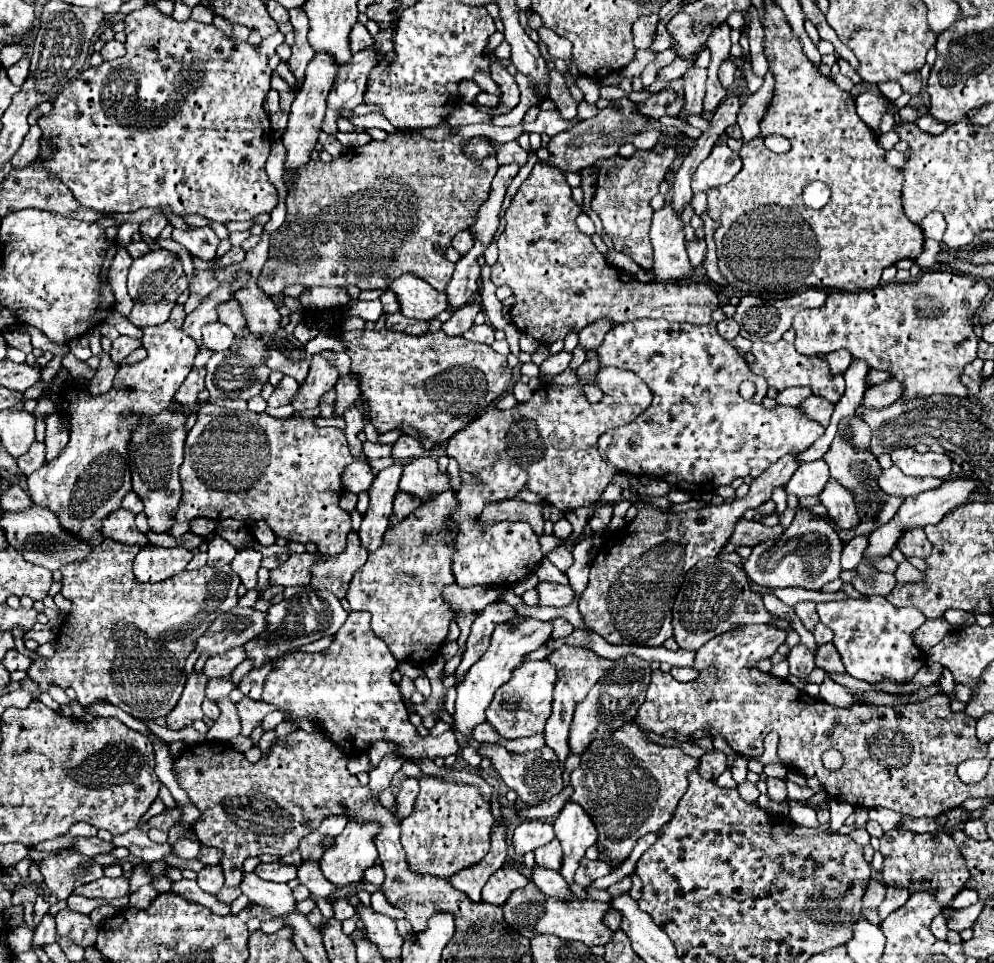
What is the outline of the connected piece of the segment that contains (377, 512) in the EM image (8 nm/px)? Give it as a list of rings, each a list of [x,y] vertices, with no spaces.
[[[394,464],[376,474],[370,486],[370,508],[360,526],[360,542],[366,552],[374,552],[382,546],[384,532],[390,528],[390,514],[394,494],[398,490],[398,480],[402,476],[402,466]]]

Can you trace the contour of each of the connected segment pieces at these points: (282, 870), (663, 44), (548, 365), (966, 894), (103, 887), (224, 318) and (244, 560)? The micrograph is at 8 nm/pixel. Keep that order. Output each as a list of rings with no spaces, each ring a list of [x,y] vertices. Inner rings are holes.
[[[282,862],[258,864],[254,874],[258,874],[262,880],[270,880],[270,882],[288,882],[288,880],[296,878],[296,866],[282,864]]]
[[[680,5],[676,7],[675,10],[672,10],[670,14],[668,14],[668,18],[665,18],[658,22],[657,24],[657,38],[653,41],[652,45],[649,47],[649,50],[652,52],[661,53],[664,50],[668,49],[671,43],[674,41],[671,34],[668,33],[666,29],[667,20],[672,18],[677,14],[677,9],[679,11]]]
[[[564,350],[558,352],[558,354],[550,354],[550,356],[540,364],[540,374],[542,374],[542,376],[548,376],[548,378],[558,376],[560,372],[564,372],[564,370],[568,368],[570,360],[572,360],[572,354],[564,352]]]
[[[966,888],[966,890],[962,890],[962,892],[956,894],[956,898],[952,900],[950,906],[954,906],[954,908],[966,908],[966,906],[972,906],[976,902],[978,902],[978,892],[972,890],[972,888]]]
[[[104,876],[98,882],[76,886],[74,894],[86,896],[86,898],[102,898],[102,900],[124,898],[130,894],[130,880],[126,876],[120,876],[120,878],[106,878]]]
[[[228,300],[228,302],[218,304],[218,322],[230,326],[234,332],[238,332],[240,328],[246,326],[246,318],[242,316],[236,300]]]
[[[252,548],[238,550],[234,560],[232,560],[232,568],[240,576],[242,584],[246,586],[246,590],[256,588],[256,572],[260,568],[260,560],[262,560],[262,554],[252,550]]]

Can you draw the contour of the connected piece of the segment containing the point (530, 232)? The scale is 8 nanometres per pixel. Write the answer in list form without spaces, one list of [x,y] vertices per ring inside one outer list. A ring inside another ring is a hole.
[[[538,160],[532,174],[522,182],[518,192],[514,194],[508,210],[504,212],[506,228],[498,238],[498,262],[492,266],[492,280],[496,286],[508,284],[514,290],[516,304],[510,310],[512,322],[520,332],[536,338],[540,344],[554,344],[556,340],[566,338],[570,332],[580,332],[584,326],[606,318],[614,324],[634,322],[638,318],[664,318],[668,322],[688,322],[688,324],[710,324],[712,312],[720,308],[718,294],[710,284],[704,282],[640,282],[624,270],[610,266],[604,256],[596,250],[590,236],[582,234],[574,222],[574,218],[582,212],[582,208],[572,200],[572,190],[566,184],[564,174]]]

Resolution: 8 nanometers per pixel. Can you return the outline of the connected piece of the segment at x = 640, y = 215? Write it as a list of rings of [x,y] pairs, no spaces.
[[[668,144],[662,152],[656,150],[636,150],[630,158],[612,156],[596,160],[598,182],[596,194],[592,198],[592,210],[600,216],[606,234],[612,238],[614,250],[630,256],[640,268],[648,270],[654,264],[652,246],[648,238],[650,218],[652,218],[652,196],[658,194],[660,182],[666,178],[672,162],[676,158],[676,146]]]

